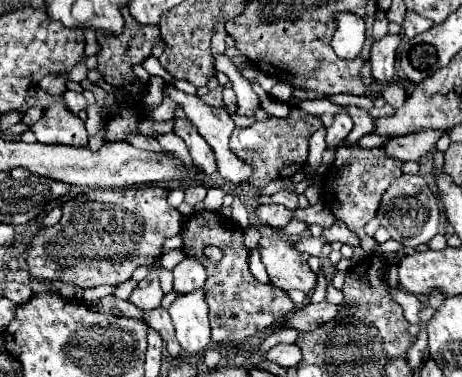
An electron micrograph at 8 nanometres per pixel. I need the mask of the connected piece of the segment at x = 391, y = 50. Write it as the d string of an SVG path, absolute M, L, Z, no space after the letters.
M383 36L379 42L373 42L371 48L371 76L377 84L387 86L393 82L395 74L395 52L401 42L401 36Z

